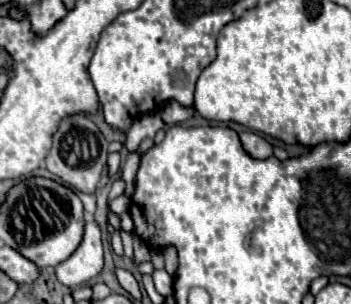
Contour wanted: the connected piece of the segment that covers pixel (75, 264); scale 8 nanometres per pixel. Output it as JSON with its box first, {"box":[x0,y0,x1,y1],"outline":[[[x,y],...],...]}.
{"box":[56,220,102,286],"outline":[[[96,220],[86,222],[84,236],[80,246],[74,250],[70,258],[56,266],[56,276],[66,286],[80,286],[86,284],[102,270],[102,238],[100,226]]]}

